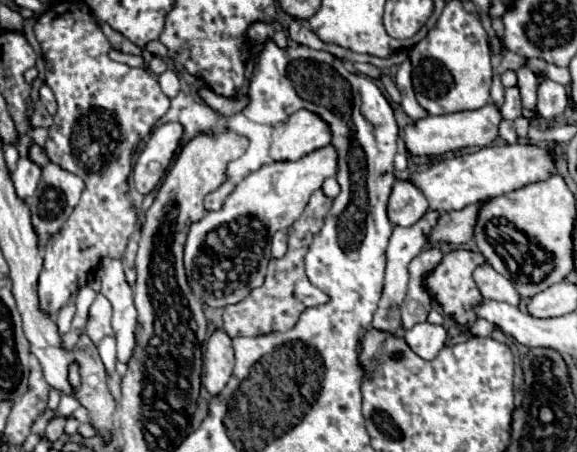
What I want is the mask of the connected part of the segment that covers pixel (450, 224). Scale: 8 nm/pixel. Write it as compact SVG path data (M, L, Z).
M479 203L469 205L461 211L451 211L451 213L443 213L433 231L429 233L429 243L451 243L451 245L461 245L461 243L469 243L473 241L473 225L477 219L477 209Z

